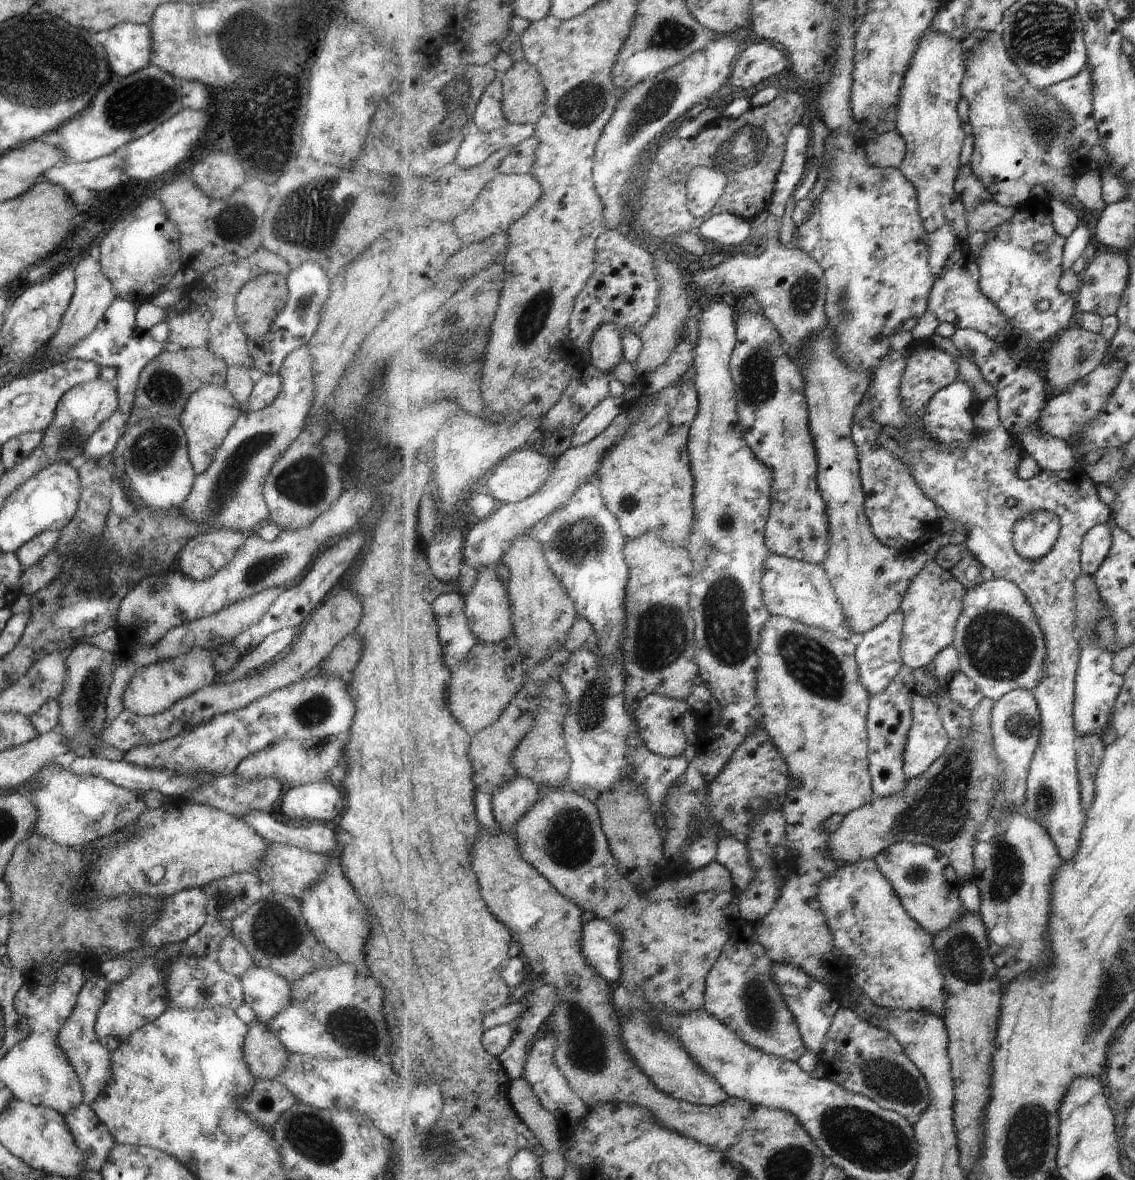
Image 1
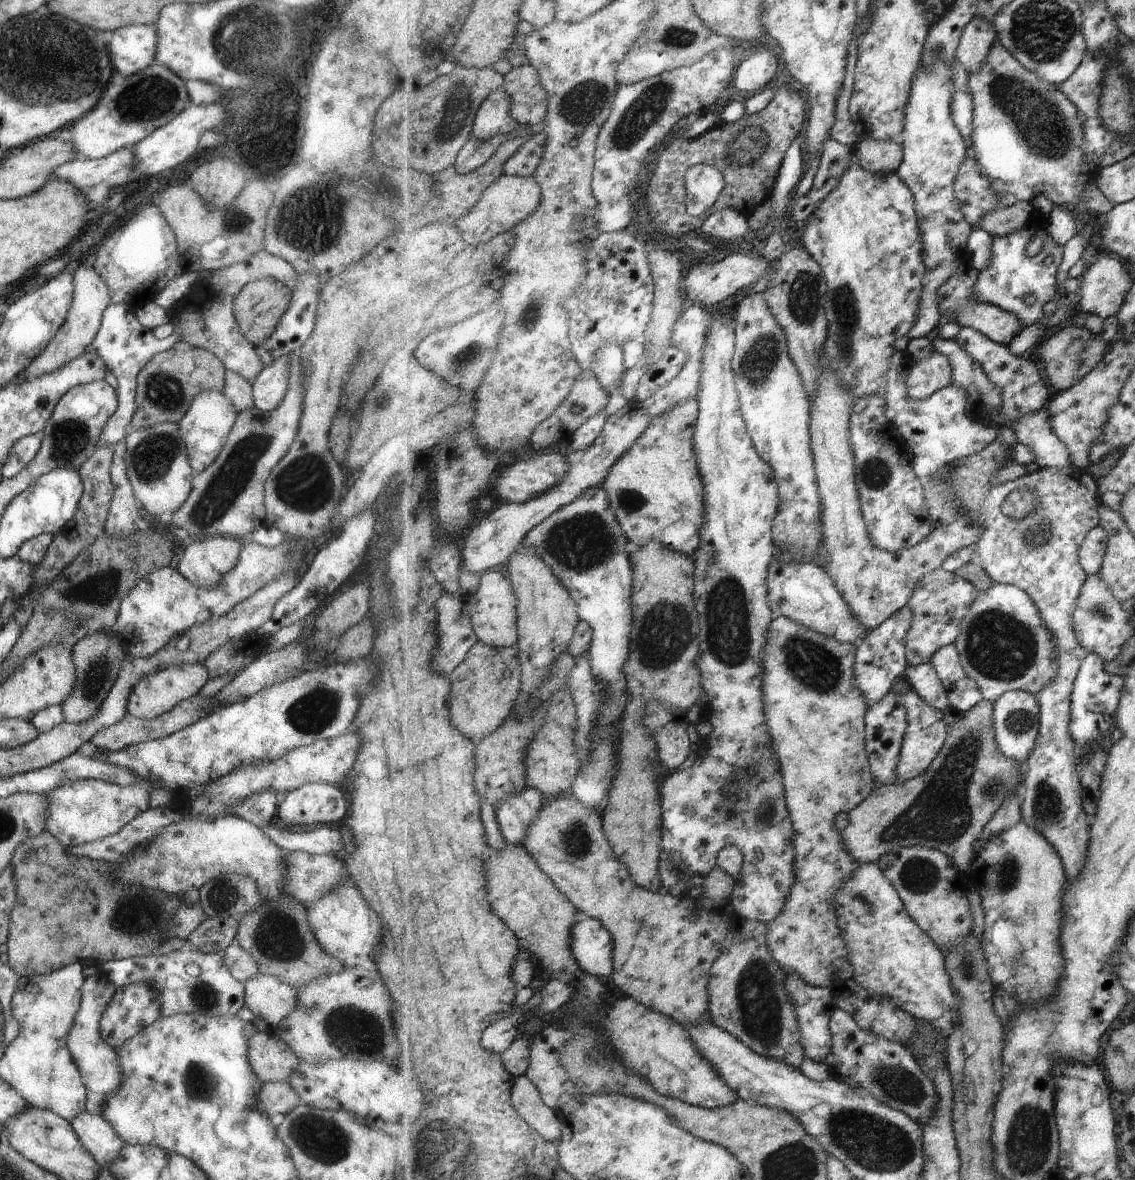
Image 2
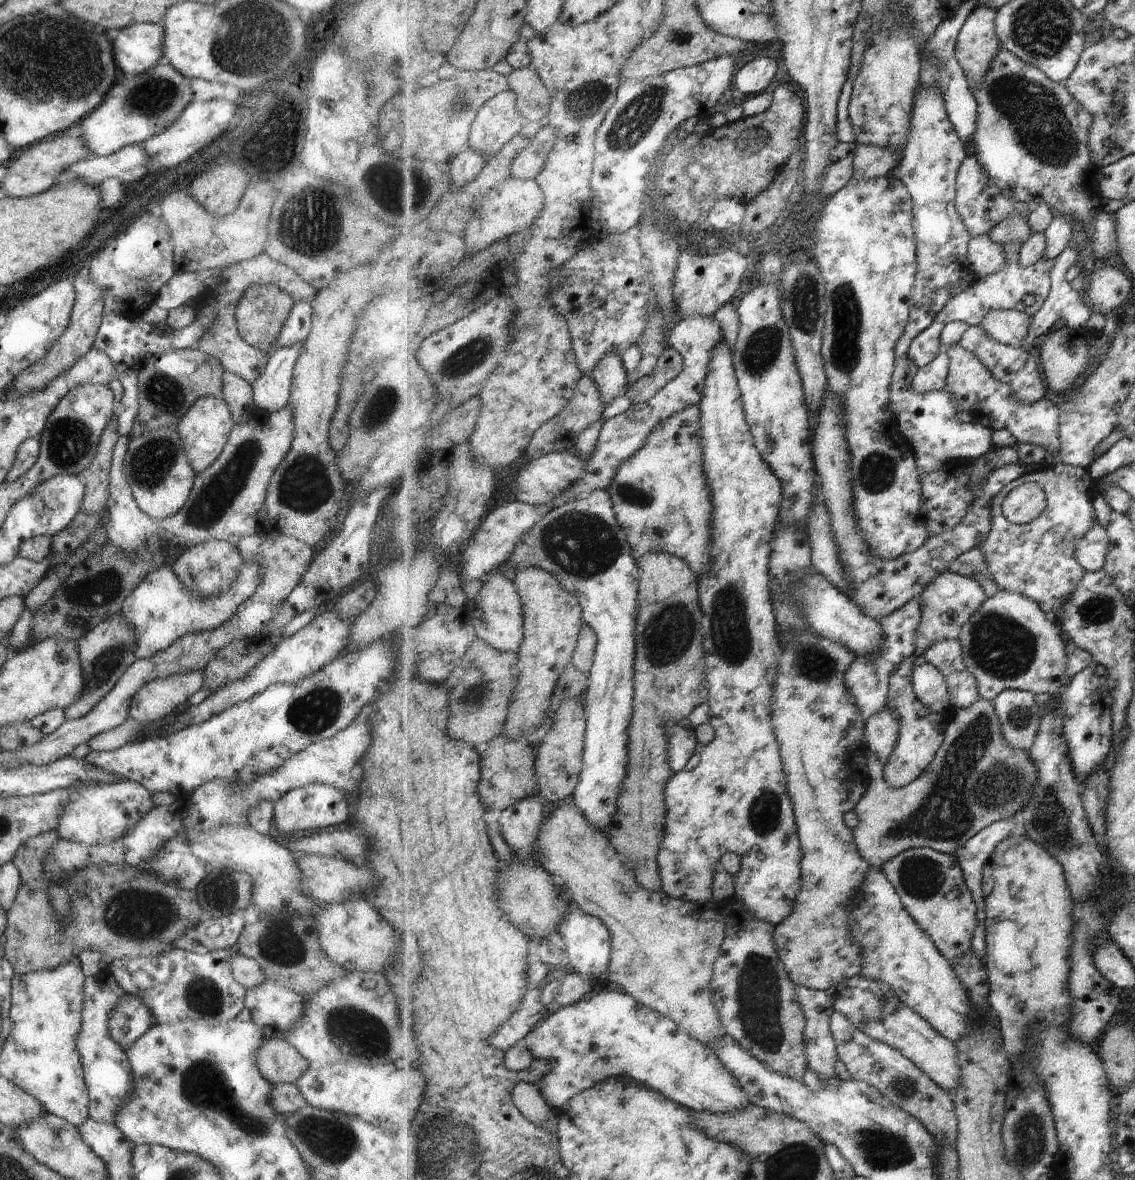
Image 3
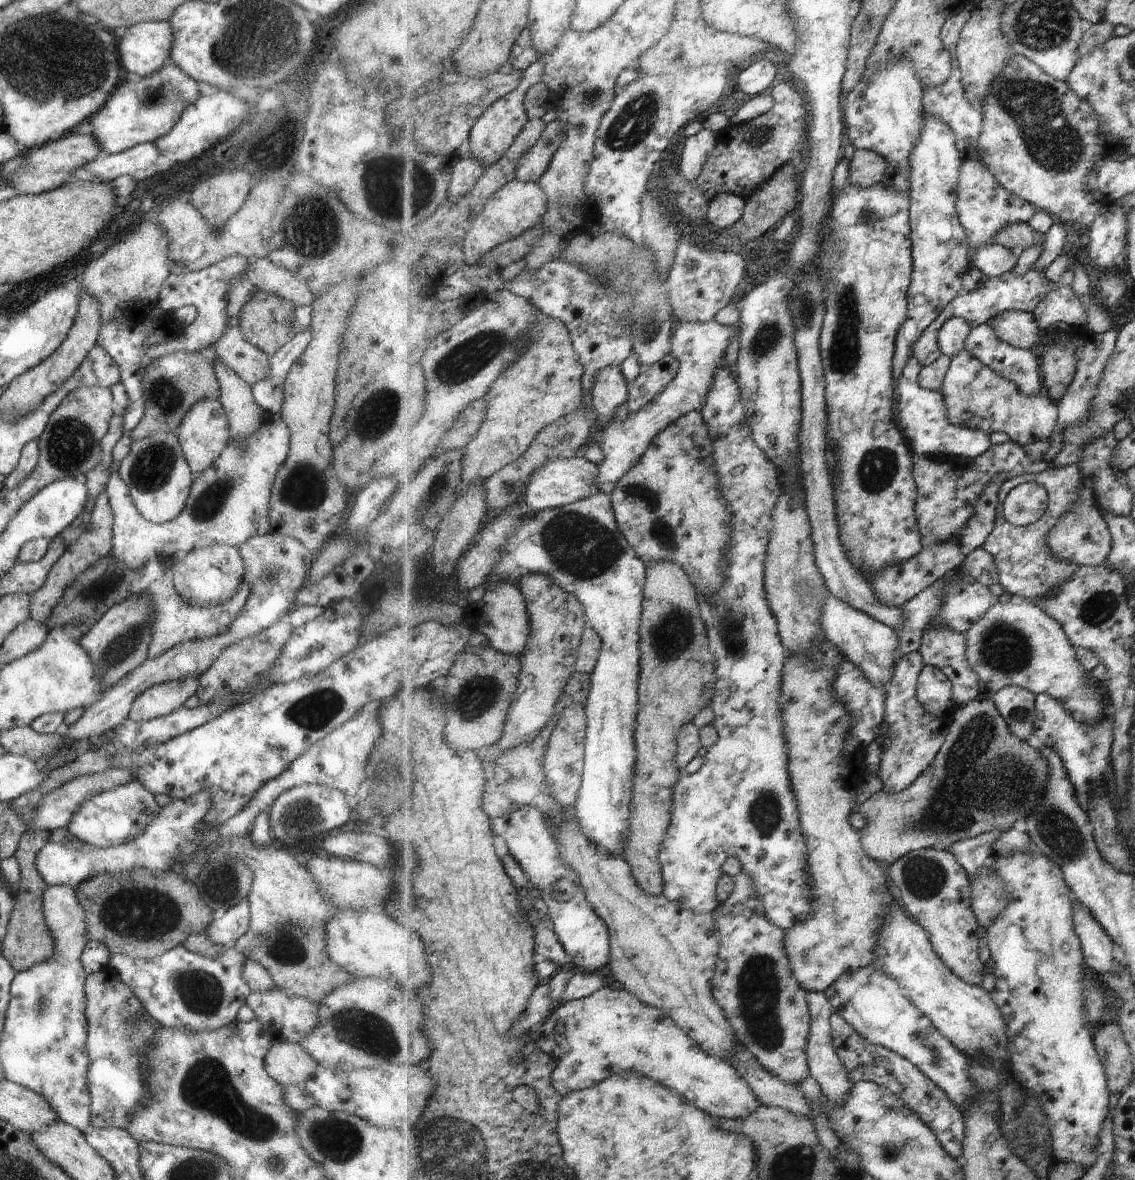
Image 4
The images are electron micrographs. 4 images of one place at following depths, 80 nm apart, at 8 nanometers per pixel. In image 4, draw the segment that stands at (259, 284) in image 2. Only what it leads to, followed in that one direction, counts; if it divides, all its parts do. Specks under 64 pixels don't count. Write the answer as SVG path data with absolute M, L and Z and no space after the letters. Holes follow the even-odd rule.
M255 291L241 307L239 326L246 341L260 348L265 354L272 355L294 335L292 331L293 311L296 306L273 293Z

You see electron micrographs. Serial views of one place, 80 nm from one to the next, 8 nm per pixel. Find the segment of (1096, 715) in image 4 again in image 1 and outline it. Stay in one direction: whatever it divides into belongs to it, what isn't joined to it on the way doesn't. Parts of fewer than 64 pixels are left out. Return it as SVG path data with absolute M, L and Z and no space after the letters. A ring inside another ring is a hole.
M994 578L968 590L964 615L957 620L953 647L959 652L961 670L986 698L999 701L1018 689L1033 691L1045 676L1045 634L1015 582Z

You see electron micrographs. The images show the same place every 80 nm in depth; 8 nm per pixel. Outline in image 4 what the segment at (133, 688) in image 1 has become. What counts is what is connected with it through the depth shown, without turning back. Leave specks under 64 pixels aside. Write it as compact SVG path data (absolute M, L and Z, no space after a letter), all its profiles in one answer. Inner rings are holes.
M184 678L159 683L146 688L131 703L128 718L132 721L148 721L162 717L182 706L198 687L197 678Z

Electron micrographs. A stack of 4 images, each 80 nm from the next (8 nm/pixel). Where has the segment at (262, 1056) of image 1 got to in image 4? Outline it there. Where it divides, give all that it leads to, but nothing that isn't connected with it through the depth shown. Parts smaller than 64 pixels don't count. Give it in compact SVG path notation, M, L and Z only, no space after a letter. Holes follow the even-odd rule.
M273 1039L265 1053L265 1072L276 1082L287 1085L302 1085L316 1070L317 1062L297 1043Z

